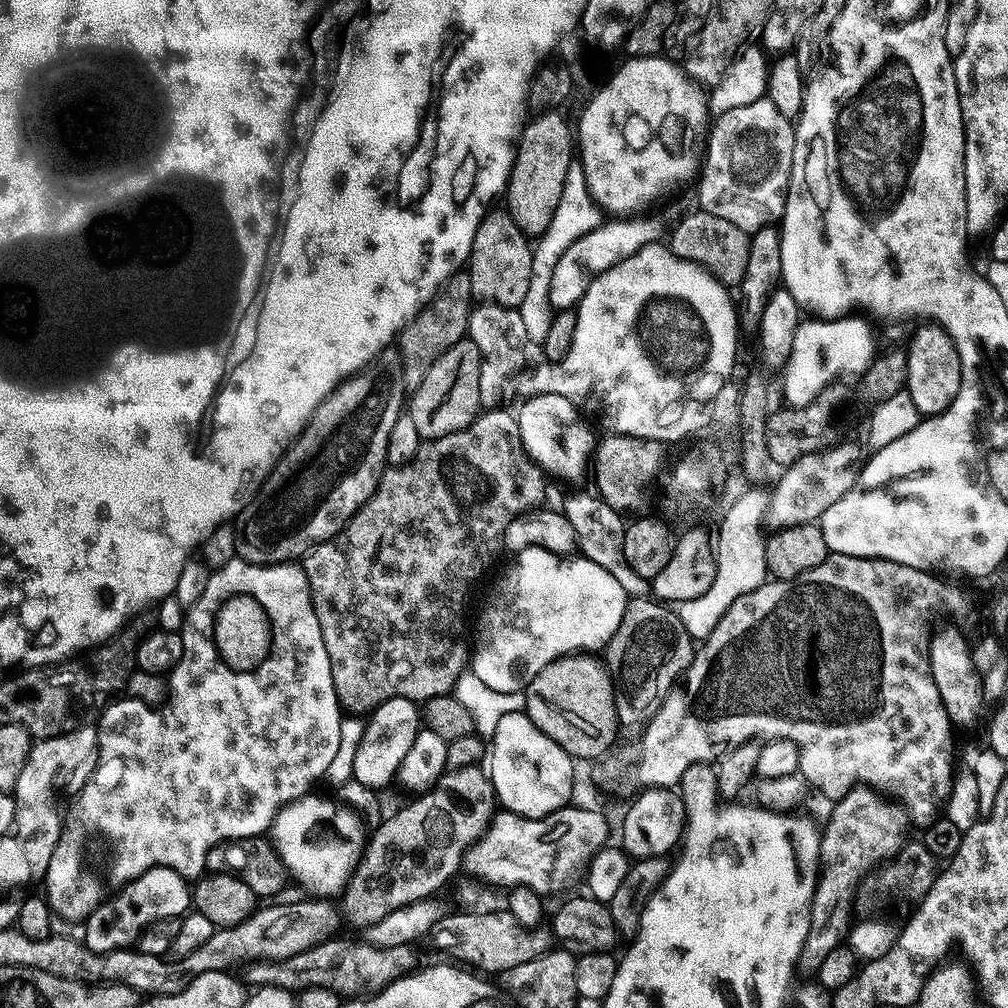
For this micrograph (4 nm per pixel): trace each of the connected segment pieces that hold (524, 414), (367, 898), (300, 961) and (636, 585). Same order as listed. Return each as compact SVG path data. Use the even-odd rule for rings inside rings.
M557 394L525 399L520 405L520 412L517 411L515 417L522 442L532 461L549 475L556 474L568 480L580 480L584 472L586 476L598 436L592 433L593 425L585 419L581 411Z
M462 766L445 771L436 782L435 788L419 793L405 808L394 816L388 816L376 829L372 828L362 851L359 853L357 871L348 879L348 885L342 893L343 917L356 927L363 930L374 922L382 922L386 914L398 910L402 906L410 906L419 900L427 901L457 871L461 871L464 856L472 845L483 838L492 817L498 811L496 786L491 776L480 766Z
M333 938L310 950L302 950L302 954L294 954L294 958L248 962L242 968L243 983L253 989L281 987L293 994L302 993L307 988L325 988L334 990L334 994L342 998L356 998L369 990L379 990L392 984L399 976L406 976L417 967L416 956L409 945L378 948L363 942L354 944L350 940L340 939Z
M574 492L568 495L562 504L563 519L570 522L576 536L577 551L587 558L601 566L604 570L609 571L619 583L625 593L630 598L644 598L651 591L651 583L634 574L622 554L622 545L625 542L625 521L622 522L621 513L612 509L610 505L601 499L595 493ZM563 510L563 512L562 512Z

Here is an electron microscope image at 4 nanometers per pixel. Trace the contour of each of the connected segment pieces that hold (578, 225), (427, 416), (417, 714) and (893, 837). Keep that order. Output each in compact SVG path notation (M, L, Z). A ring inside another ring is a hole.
M569 164L562 194L556 200L555 210L547 219L548 225L545 226L540 241L535 241L532 250L530 290L526 290L526 298L522 298L519 307L529 341L536 346L543 345L546 333L550 331L550 322L554 315L551 307L550 277L554 274L554 266L558 266L558 258L562 258L562 254L566 254L566 250L570 250L570 246L574 246L574 242L582 238L582 234L590 234L590 230L594 230L602 222L602 209L588 189L583 164Z
M467 338L459 340L450 350L446 350L426 370L422 382L415 385L413 394L406 404L406 414L414 418L421 441L442 438L451 432L470 426L480 415L480 395L478 394L478 374L480 373L480 351Z
M395 696L371 709L364 723L362 742L354 752L352 779L362 786L382 790L391 780L395 781L400 774L402 758L406 758L414 738L422 727L422 712L417 701Z
M855 786L846 793L846 795L841 798L841 800L835 801L831 805L832 813L828 816L828 821L825 824L822 824L822 831L820 834L820 871L816 878L816 889L814 890L814 898L812 899L812 913L810 914L810 930L808 931L808 937L806 938L806 942L804 943L804 949L802 950L802 954L800 955L800 963L799 967L801 969L804 968L808 971L808 974L815 973L816 967L820 965L822 962L822 958L826 958L826 954L830 954L830 950L834 950L835 948L841 947L842 941L845 939L846 933L850 928L850 921L848 922L848 908L850 912L850 907L854 902L854 893L856 890L856 885L860 883L861 880L864 879L865 876L868 875L872 869L880 863L883 863L885 860L888 860L889 857L893 856L894 853L898 851L898 849L904 847L906 843L906 837L904 835L907 834L908 828L910 829L910 821L908 818L907 812L904 811L904 806L902 803L897 802L895 799L887 800L885 793L883 791L877 790L871 786Z

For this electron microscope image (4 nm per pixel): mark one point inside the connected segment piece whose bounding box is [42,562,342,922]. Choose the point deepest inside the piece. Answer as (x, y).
(173, 781)

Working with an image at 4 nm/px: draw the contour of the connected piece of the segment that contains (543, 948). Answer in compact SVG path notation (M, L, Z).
M507 910L441 915L440 921L428 931L426 940L427 943L432 943L434 951L444 955L441 957L484 974L489 974L488 972L506 974L514 966L522 966L534 958L543 956L550 948L550 932L547 927L539 926L525 930Z

